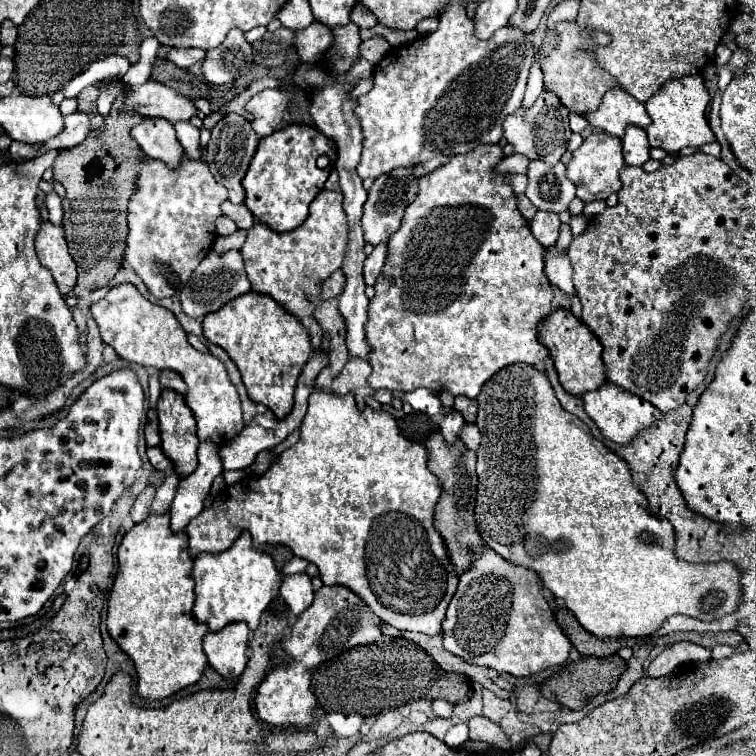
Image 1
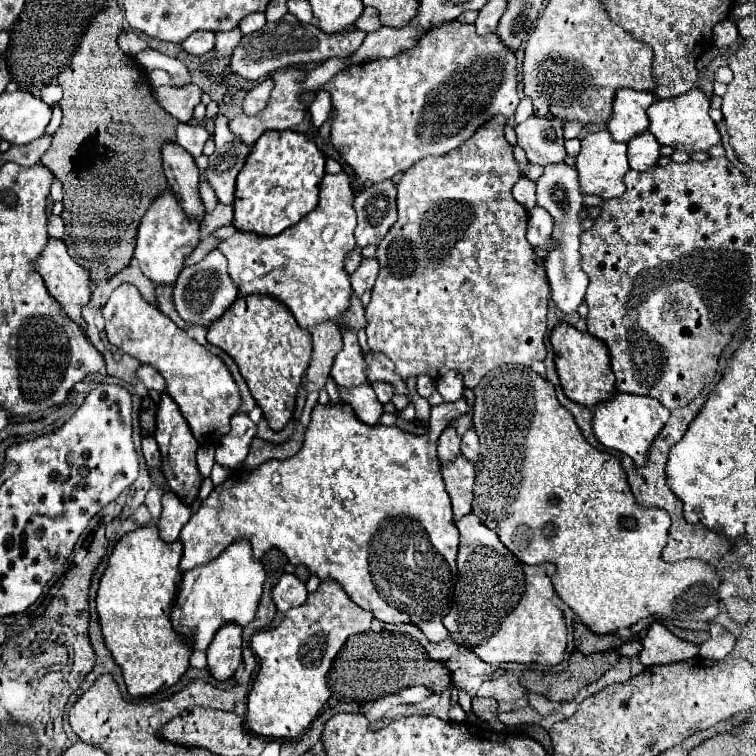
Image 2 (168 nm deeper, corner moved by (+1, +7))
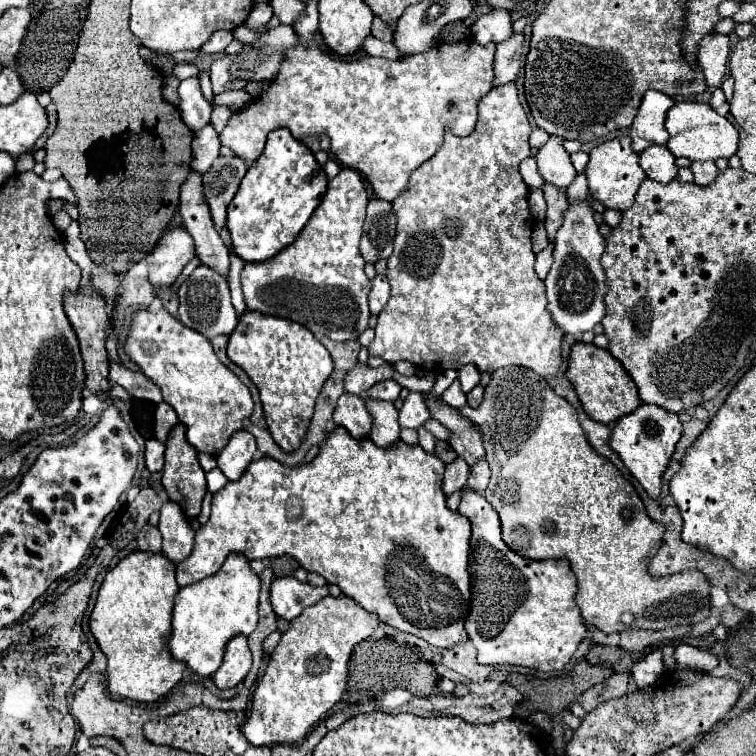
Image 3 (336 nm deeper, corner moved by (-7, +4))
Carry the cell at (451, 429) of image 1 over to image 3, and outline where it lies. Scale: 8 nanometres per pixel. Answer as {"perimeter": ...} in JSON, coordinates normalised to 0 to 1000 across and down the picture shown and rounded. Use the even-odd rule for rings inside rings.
{"perimeter":[[[604,603],[599,611],[594,611],[589,616],[589,630],[586,630],[586,648],[589,653],[599,653],[602,648],[612,646],[615,638],[618,638],[618,630],[620,630],[620,616],[615,611],[615,606]]]}

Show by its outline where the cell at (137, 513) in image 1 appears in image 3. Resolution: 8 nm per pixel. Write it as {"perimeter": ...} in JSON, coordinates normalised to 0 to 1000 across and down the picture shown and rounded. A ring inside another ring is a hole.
{"perimeter":[[[192,690],[189,698],[181,704],[181,722],[184,722],[184,728],[194,728],[194,730],[213,730],[210,698]]]}

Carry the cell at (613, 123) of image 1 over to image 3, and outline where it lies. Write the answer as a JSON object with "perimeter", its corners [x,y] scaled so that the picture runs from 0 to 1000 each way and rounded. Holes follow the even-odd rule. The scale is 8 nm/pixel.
{"perimeter":[[[866,119],[853,122],[843,153],[832,167],[832,180],[843,204],[864,190],[882,190],[882,172],[877,161],[885,140],[890,140],[890,132],[882,124]]]}

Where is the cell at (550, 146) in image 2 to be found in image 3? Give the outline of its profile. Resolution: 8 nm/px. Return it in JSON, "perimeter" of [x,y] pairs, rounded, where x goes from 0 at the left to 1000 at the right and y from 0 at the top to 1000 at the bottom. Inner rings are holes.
{"perimeter":[[[729,180],[708,204],[710,220],[713,220],[713,230],[739,246],[739,249],[750,249],[761,233],[763,225],[753,209],[753,201],[745,196],[745,183],[742,180]]]}

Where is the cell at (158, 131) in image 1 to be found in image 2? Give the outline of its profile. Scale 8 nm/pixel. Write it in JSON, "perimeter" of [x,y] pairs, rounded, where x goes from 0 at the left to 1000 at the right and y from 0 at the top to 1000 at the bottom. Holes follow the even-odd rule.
{"perimeter":[[[218,189],[216,192],[216,224],[224,239],[229,258],[234,261],[239,276],[247,282],[250,290],[269,292],[271,279],[263,258],[263,234],[266,226],[258,218],[258,210],[242,200],[242,194]]]}

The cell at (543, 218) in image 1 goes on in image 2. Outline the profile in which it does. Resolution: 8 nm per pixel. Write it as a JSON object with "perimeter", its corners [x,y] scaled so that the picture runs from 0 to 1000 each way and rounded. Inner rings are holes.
{"perimeter":[[[708,274],[700,279],[700,298],[697,298],[697,319],[702,321],[710,340],[724,340],[724,324],[731,306],[731,290],[718,274]]]}

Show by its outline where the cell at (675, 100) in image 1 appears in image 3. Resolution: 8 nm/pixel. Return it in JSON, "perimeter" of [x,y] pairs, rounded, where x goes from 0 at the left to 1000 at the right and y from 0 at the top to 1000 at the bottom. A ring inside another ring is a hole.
{"perimeter":[[[893,135],[882,148],[880,172],[885,175],[882,196],[890,206],[906,206],[911,212],[948,212],[967,209],[975,201],[972,167],[948,151],[935,135]]]}

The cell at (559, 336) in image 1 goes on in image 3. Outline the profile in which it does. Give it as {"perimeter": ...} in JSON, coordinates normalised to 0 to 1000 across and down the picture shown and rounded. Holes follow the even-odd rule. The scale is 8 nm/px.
{"perimeter":[[[761,452],[755,458],[753,484],[747,495],[750,495],[750,503],[761,513],[761,521],[769,529],[774,548],[795,561],[808,561],[819,556],[821,550],[835,548],[848,534],[840,508],[835,505],[835,497],[824,487],[824,481],[816,474],[811,474],[806,463],[790,460],[787,455]]]}

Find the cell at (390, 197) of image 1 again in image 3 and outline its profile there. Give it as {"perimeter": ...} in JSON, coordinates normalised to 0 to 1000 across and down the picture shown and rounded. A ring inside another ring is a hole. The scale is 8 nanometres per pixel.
{"perimeter":[[[488,265],[478,315],[478,336],[483,347],[496,349],[499,344],[517,339],[522,302],[525,302],[525,286],[517,275],[517,267]]]}

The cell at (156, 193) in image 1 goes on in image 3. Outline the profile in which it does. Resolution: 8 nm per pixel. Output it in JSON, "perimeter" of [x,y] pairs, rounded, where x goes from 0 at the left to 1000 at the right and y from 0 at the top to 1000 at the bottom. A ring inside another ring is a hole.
{"perimeter":[[[242,299],[221,302],[205,331],[192,341],[197,347],[197,370],[202,378],[224,378],[242,360],[247,347],[258,341],[258,323]]]}

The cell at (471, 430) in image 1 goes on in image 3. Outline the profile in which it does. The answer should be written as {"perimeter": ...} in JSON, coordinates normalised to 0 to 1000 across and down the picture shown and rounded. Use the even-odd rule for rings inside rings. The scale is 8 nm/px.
{"perimeter":[[[642,606],[631,608],[623,619],[620,619],[620,635],[618,640],[626,646],[626,648],[642,648],[644,646],[644,638],[647,638],[647,614]]]}

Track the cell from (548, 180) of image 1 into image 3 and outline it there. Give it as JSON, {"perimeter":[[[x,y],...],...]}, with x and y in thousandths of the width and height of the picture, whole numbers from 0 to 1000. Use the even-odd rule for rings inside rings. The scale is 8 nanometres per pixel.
{"perimeter":[[[755,265],[753,275],[745,280],[745,296],[734,315],[734,347],[721,368],[726,397],[724,407],[731,415],[734,429],[750,442],[766,444],[776,437],[784,437],[784,431],[792,429],[800,418],[798,394],[803,389],[803,376],[798,352],[792,347],[798,331],[800,317],[792,310],[792,299],[784,288],[784,275],[774,265]]]}

